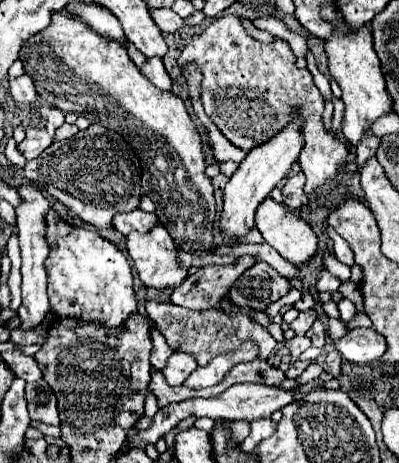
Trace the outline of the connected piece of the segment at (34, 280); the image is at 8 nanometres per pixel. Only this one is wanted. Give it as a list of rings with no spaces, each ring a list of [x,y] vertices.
[[[18,186],[16,190],[24,198],[24,204],[16,208],[18,240],[22,252],[22,306],[18,308],[18,316],[20,316],[20,330],[34,330],[44,322],[46,314],[50,312],[46,296],[46,268],[44,268],[44,260],[48,256],[48,244],[44,240],[44,214],[48,212],[50,202],[34,186]]]

